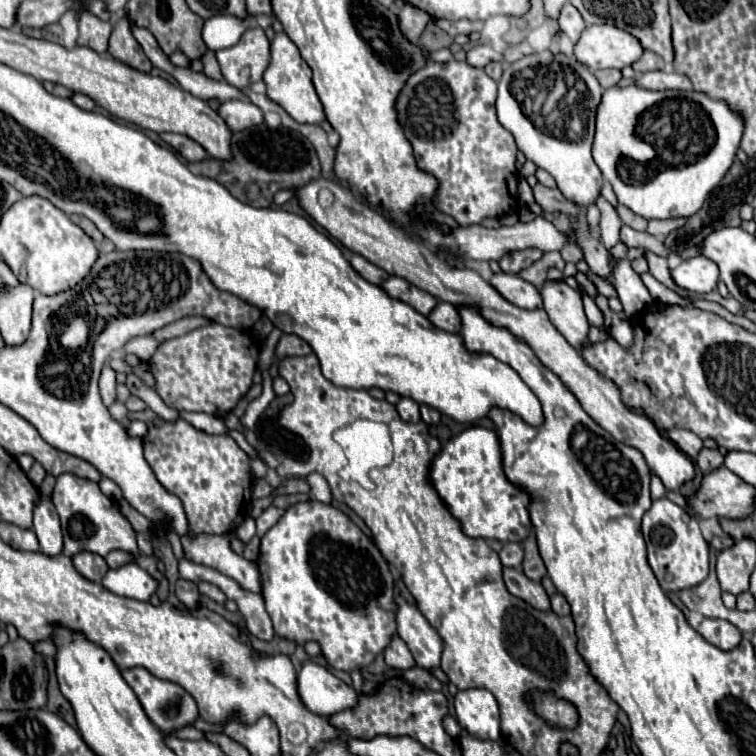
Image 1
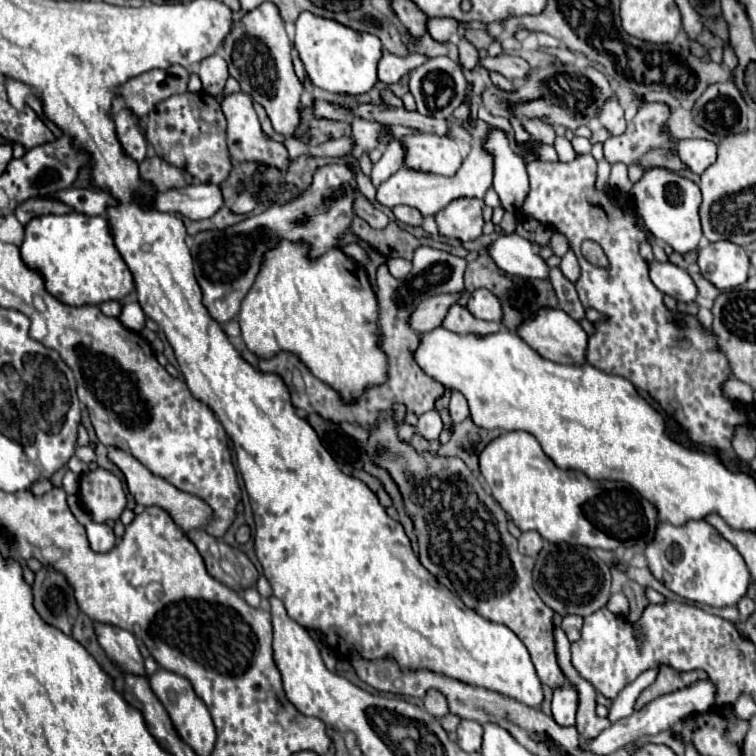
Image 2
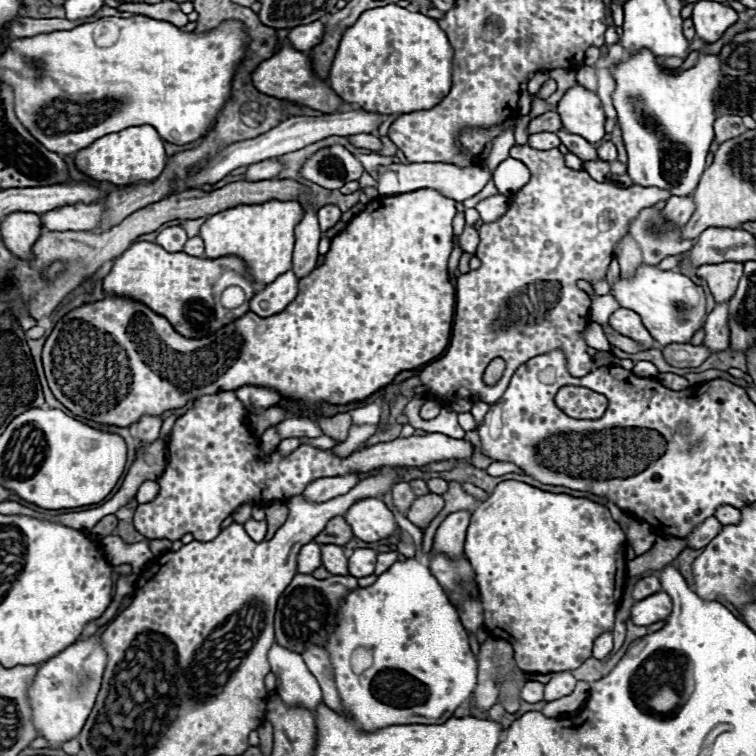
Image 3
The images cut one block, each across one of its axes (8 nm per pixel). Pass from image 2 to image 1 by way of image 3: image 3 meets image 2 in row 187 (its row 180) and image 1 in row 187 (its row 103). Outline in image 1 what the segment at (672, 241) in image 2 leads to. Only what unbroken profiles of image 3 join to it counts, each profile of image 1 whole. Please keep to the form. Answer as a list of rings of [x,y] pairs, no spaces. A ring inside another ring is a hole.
[[[614,86],[602,94],[596,112],[596,134],[592,156],[602,176],[612,184],[618,202],[632,212],[650,218],[692,216],[702,208],[710,190],[720,184],[734,164],[744,134],[744,116],[726,100],[714,100],[696,90],[646,90],[640,86]],[[658,148],[658,152],[656,152]],[[656,160],[656,168],[650,164]],[[636,162],[636,164],[634,164]]]

